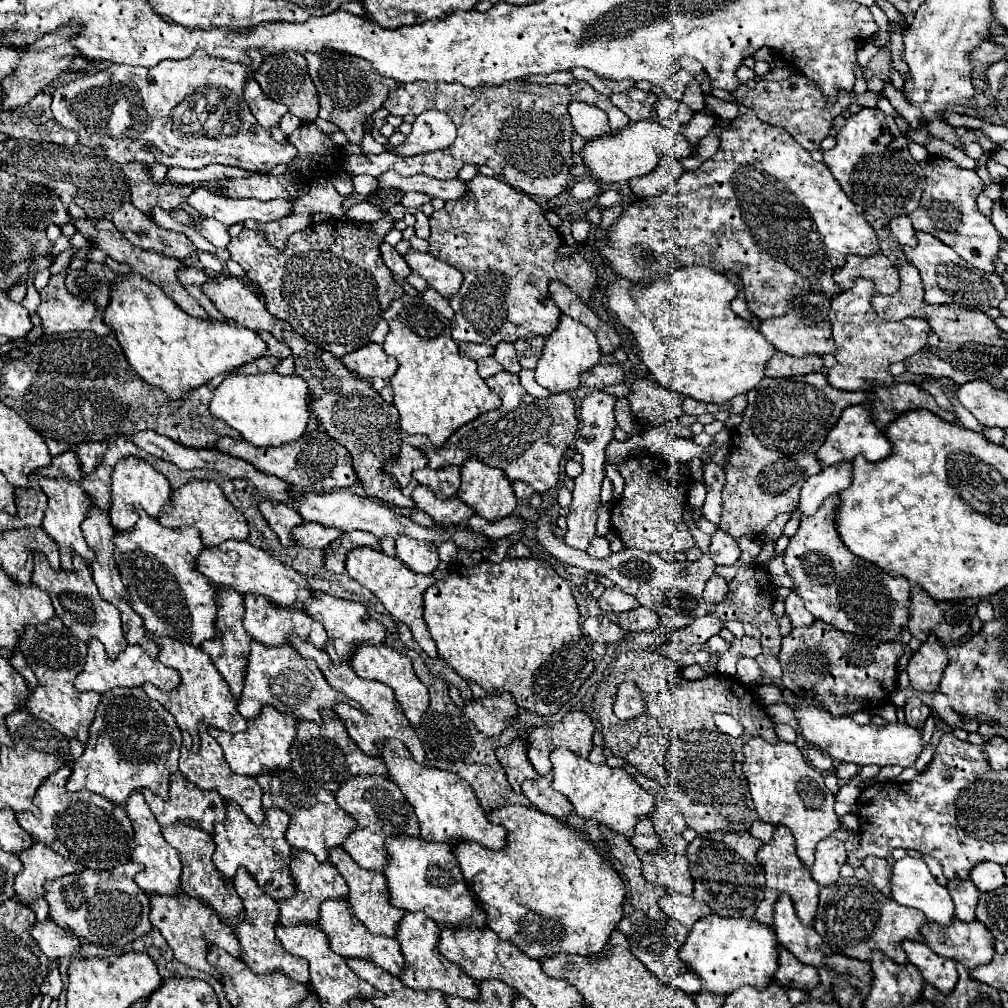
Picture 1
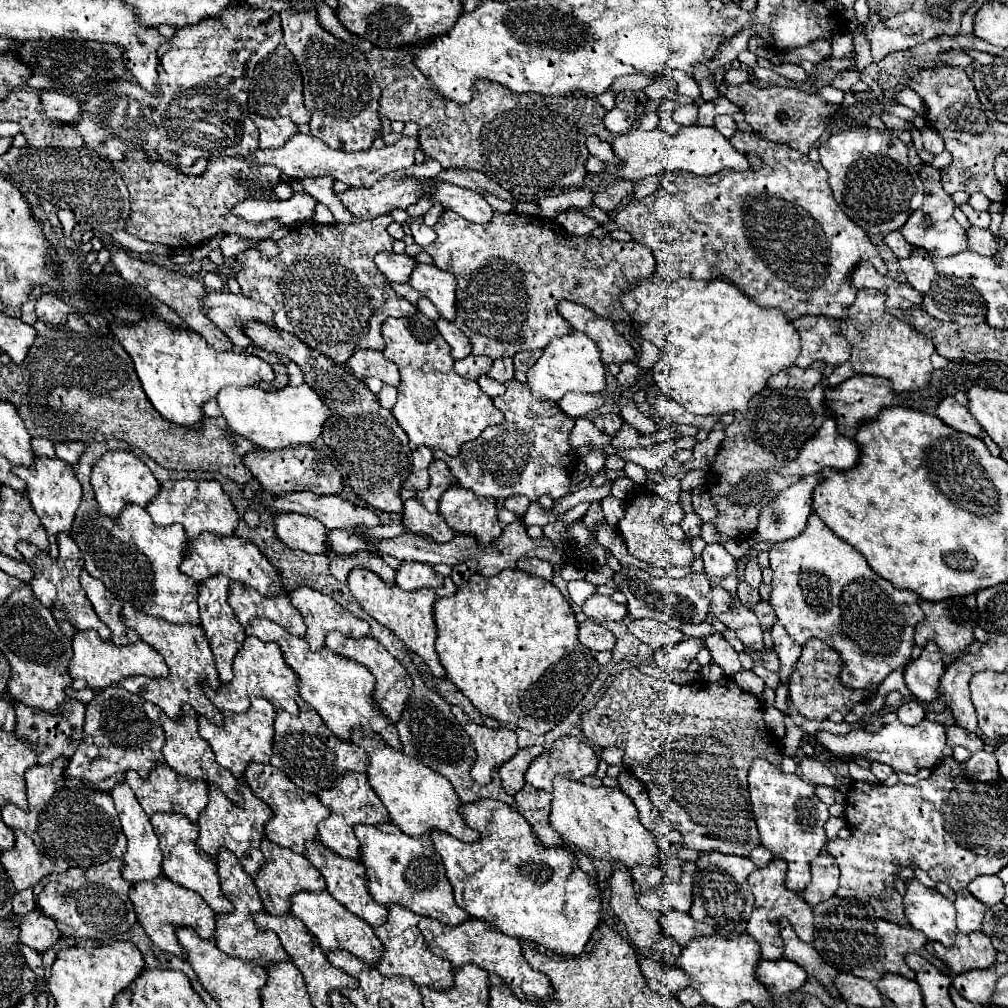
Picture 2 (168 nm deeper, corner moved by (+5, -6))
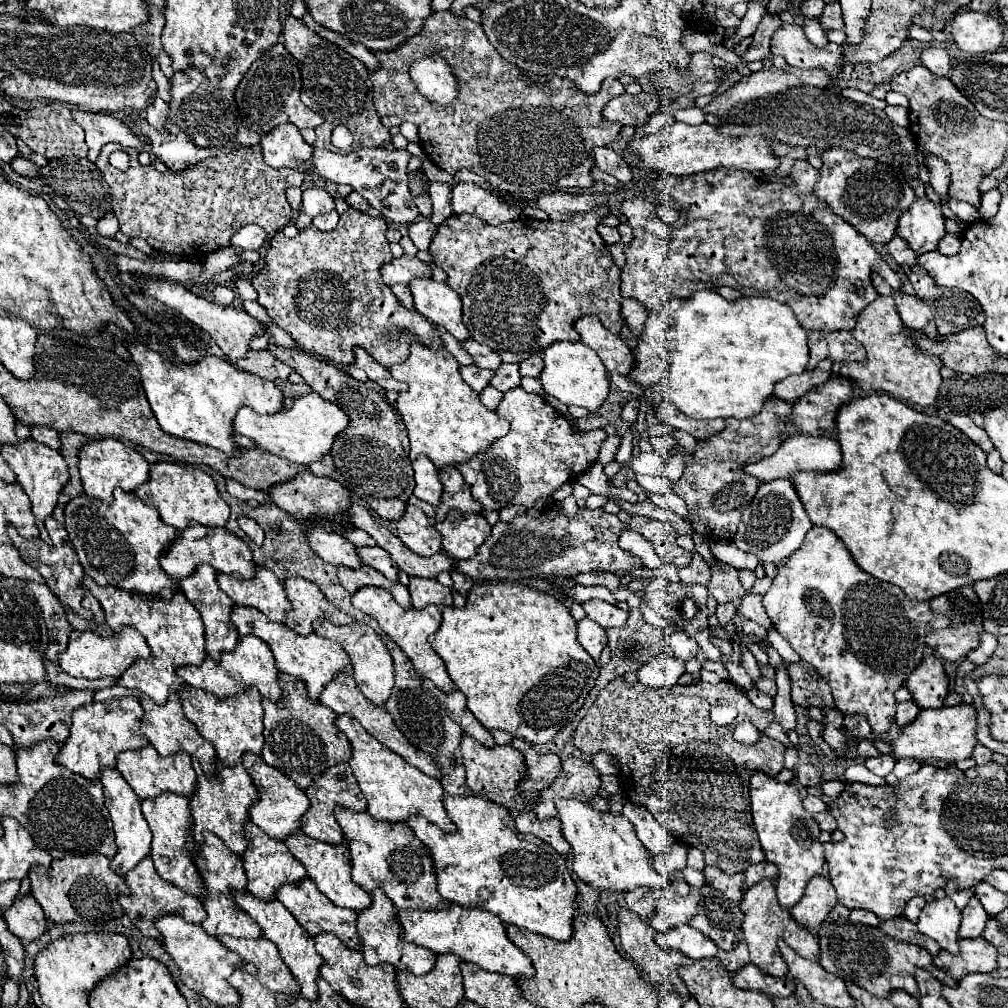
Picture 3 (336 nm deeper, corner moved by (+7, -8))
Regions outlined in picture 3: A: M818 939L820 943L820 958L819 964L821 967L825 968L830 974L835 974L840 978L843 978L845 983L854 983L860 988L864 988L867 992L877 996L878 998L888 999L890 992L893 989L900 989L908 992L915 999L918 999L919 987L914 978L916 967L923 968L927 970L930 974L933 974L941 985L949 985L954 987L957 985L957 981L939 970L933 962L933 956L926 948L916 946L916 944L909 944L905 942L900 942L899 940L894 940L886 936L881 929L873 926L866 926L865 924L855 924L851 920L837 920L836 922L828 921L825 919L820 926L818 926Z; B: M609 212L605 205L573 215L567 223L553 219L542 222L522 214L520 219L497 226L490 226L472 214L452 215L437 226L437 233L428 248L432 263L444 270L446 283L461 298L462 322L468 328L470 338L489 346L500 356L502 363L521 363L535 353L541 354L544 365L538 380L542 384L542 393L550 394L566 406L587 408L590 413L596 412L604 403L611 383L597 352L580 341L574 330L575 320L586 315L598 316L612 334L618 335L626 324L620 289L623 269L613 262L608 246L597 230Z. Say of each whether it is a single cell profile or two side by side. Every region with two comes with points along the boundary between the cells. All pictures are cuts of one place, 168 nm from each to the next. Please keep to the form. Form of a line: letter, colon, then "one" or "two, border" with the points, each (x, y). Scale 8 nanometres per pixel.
A: one
B: two, border (579, 341), (553, 341), (541, 353)

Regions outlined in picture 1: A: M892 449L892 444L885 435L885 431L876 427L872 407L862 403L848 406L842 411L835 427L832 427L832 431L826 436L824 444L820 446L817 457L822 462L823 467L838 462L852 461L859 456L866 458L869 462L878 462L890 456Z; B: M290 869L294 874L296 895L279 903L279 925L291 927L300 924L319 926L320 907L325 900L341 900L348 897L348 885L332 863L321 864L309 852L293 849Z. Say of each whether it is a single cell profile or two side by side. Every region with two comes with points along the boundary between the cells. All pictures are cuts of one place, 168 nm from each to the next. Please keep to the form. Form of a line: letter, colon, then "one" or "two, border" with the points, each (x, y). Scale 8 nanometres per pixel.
A: one
B: one

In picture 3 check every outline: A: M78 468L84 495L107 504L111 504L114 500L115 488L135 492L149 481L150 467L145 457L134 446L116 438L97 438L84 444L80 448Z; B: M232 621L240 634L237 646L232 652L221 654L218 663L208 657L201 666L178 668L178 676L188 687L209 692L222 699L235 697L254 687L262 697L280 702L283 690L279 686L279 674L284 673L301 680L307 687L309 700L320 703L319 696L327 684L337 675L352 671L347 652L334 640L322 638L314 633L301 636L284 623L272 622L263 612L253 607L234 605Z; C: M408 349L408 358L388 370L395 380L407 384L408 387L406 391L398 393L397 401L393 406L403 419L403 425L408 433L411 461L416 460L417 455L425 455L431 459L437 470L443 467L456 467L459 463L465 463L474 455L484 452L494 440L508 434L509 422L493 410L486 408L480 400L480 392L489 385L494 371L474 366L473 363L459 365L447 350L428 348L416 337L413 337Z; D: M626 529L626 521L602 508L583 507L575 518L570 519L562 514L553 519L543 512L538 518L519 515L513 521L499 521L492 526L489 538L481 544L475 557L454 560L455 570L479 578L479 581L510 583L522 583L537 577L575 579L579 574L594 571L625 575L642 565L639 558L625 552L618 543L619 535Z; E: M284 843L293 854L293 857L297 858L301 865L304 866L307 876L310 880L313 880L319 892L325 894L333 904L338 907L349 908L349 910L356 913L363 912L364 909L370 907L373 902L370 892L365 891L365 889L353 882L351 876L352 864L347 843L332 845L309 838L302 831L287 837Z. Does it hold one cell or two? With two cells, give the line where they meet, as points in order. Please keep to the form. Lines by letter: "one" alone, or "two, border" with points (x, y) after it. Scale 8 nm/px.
A: one
B: two, border (240, 637), (251, 634), (260, 638), (268, 646), (279, 673)
C: two, border (460, 365), (458, 368), (460, 375), (479, 393)
D: one
E: one

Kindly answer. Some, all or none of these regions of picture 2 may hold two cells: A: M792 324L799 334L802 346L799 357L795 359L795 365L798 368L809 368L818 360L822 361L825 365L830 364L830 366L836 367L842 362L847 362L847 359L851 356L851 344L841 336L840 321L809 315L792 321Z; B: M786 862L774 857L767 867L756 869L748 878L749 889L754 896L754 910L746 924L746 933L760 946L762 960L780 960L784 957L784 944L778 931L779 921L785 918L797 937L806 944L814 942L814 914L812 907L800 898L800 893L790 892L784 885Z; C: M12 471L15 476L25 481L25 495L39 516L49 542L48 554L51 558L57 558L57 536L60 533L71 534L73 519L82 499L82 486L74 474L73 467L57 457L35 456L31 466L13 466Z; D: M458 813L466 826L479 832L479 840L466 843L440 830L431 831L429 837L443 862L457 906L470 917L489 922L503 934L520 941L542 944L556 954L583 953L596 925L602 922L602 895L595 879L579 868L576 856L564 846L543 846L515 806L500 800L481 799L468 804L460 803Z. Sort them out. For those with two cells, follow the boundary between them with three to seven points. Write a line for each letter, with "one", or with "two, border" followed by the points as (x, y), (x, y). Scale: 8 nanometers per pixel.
A: one
B: one
C: one
D: one

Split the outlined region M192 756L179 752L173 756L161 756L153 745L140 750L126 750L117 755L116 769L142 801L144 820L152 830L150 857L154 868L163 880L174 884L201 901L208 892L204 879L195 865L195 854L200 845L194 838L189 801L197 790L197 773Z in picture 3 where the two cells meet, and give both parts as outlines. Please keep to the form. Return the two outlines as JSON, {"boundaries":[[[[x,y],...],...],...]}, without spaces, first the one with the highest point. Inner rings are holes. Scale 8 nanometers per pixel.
{"boundaries":[[[[149,745],[140,750],[121,752],[117,755],[116,769],[141,801],[157,798],[165,791],[184,796],[190,801],[197,790],[197,773],[192,761],[192,756],[185,752],[179,752],[173,756],[161,756],[153,745]]],[[[169,791],[163,792],[157,798],[143,800],[141,803],[144,820],[152,830],[152,843],[150,857],[153,859],[154,868],[163,880],[174,884],[201,901],[206,900],[208,892],[204,879],[195,865],[195,854],[200,845],[194,838],[192,816],[189,800],[184,796],[177,796]]]]}

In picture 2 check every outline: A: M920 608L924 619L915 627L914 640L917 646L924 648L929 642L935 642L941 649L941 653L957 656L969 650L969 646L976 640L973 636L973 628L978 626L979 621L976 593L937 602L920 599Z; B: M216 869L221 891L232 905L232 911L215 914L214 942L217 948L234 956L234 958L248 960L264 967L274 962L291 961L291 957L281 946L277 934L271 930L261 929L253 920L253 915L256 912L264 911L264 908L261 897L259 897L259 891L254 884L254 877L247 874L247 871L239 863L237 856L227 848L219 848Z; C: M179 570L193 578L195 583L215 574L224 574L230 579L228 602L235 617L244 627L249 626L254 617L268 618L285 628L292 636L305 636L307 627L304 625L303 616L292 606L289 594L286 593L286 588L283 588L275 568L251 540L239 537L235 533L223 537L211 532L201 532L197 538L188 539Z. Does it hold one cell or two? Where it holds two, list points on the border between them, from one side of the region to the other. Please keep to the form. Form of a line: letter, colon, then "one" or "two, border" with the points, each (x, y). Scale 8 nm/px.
A: one
B: one
C: two, border (230, 581), (237, 580), (245, 583), (263, 595), (279, 592), (285, 593)

